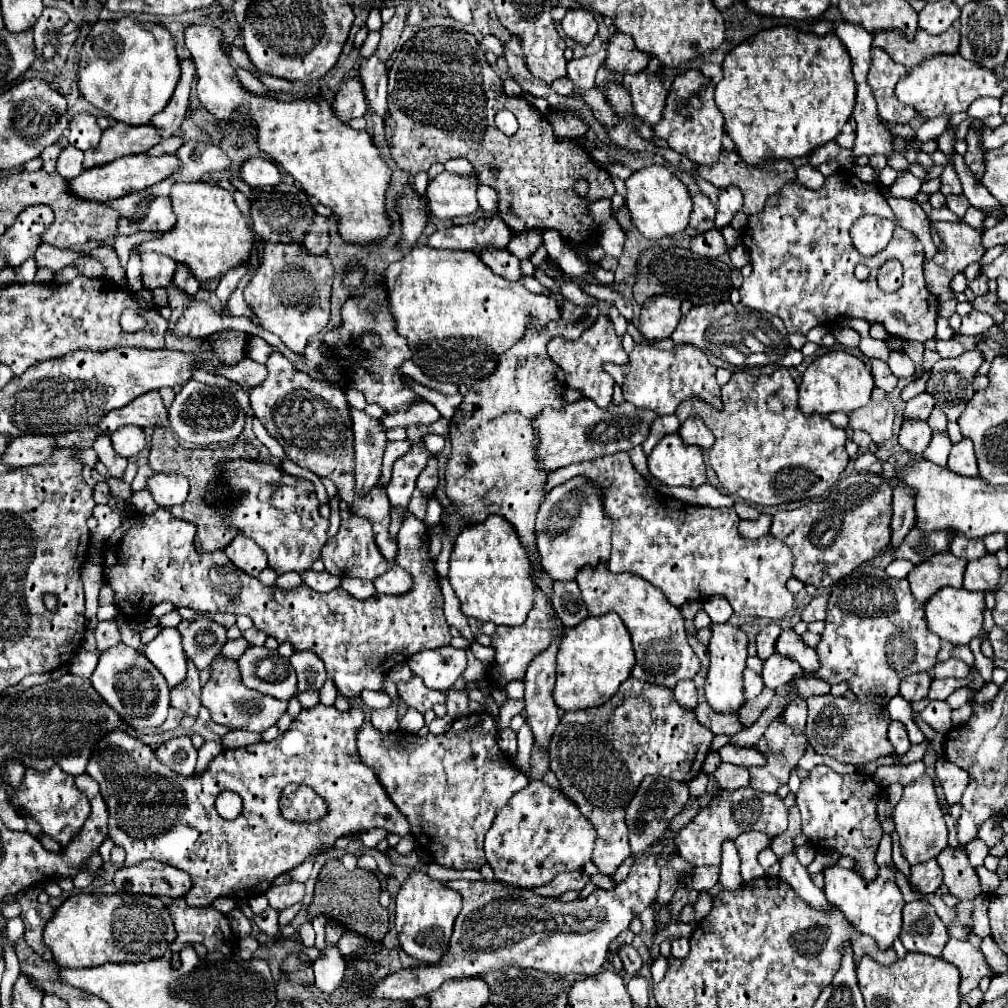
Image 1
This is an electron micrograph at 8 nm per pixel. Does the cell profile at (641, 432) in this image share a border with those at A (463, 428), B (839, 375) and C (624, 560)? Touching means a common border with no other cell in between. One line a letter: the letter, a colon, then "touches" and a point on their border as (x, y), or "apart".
A: touches (539, 435)
B: apart
C: touches (591, 460)

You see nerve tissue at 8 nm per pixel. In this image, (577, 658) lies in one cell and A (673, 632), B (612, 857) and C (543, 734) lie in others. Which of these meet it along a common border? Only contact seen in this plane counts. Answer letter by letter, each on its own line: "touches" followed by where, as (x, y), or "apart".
A: touches (627, 630)
B: touches (583, 708)
C: touches (555, 674)

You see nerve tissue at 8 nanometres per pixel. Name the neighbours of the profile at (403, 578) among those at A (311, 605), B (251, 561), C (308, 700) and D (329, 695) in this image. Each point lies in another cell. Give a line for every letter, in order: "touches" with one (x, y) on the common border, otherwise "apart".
A: touches (410, 579)
B: apart
C: apart
D: apart

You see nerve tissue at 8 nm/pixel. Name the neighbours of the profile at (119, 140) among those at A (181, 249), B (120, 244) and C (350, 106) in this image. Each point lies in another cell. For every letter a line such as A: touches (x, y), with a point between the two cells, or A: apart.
A: apart
B: apart
C: apart

